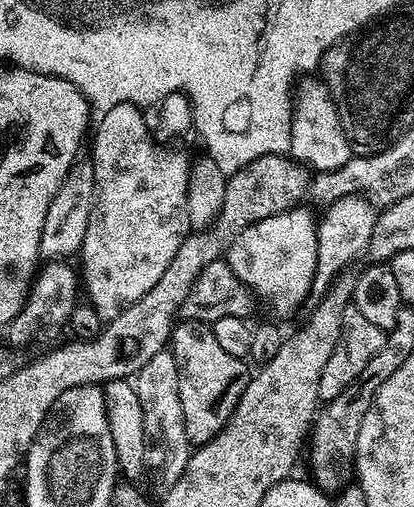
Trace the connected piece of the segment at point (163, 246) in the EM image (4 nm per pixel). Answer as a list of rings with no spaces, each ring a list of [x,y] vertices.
[[[131,102],[125,104],[114,105],[113,108],[102,113],[103,118],[93,130],[93,138],[95,134],[95,143],[91,146],[91,154],[89,158],[93,164],[93,176],[95,177],[95,203],[93,204],[93,212],[89,216],[89,228],[85,228],[85,240],[83,241],[83,249],[81,251],[81,259],[83,258],[83,270],[81,266],[81,286],[85,291],[85,298],[92,308],[98,312],[104,321],[111,321],[121,314],[129,305],[136,303],[137,300],[145,296],[154,284],[165,274],[169,263],[176,256],[178,248],[191,232],[188,212],[188,172],[190,170],[190,157],[186,157],[183,153],[170,148],[155,141],[151,131],[147,126],[146,115],[142,109],[133,105]]]

